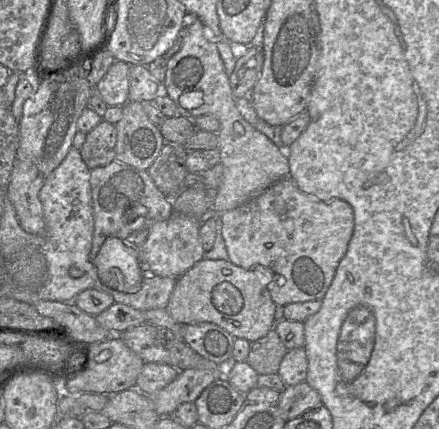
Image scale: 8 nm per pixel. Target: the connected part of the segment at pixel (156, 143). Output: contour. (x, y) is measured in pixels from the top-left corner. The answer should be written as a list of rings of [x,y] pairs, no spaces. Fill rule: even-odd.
[[[139,101],[123,106],[117,129],[115,159],[141,170],[148,170],[159,155],[165,140]]]

